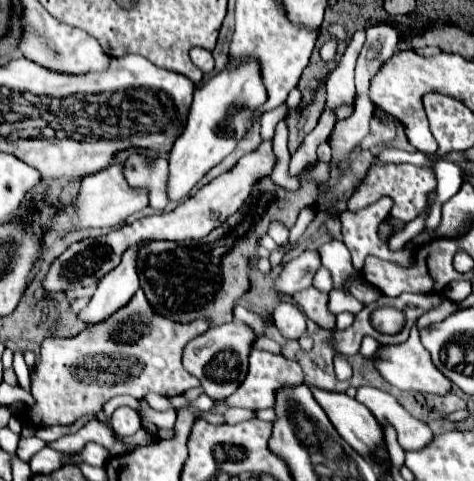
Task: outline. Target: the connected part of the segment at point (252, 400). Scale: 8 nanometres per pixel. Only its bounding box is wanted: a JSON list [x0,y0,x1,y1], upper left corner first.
[214,349,304,413]

